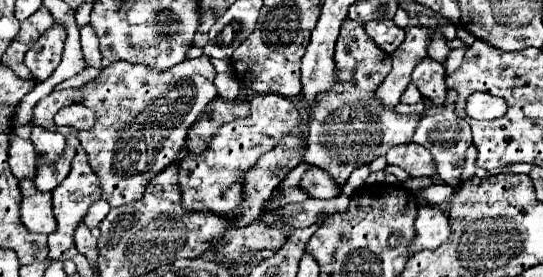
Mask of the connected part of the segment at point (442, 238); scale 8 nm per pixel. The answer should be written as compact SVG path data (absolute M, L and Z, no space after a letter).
M432 205L420 207L414 227L416 227L416 235L408 247L410 255L424 251L424 249L436 249L442 243L446 243L450 237L446 213L440 211L438 207L432 207Z

